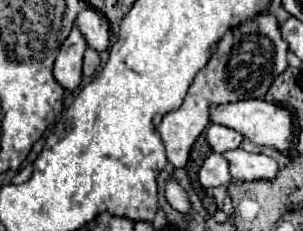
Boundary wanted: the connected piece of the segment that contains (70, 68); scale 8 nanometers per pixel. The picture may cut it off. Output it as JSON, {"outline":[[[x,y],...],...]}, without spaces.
{"outline":[[[76,25],[72,27],[68,39],[62,43],[60,53],[54,63],[54,77],[64,89],[76,89],[82,81],[82,57],[88,49],[84,35]]]}

